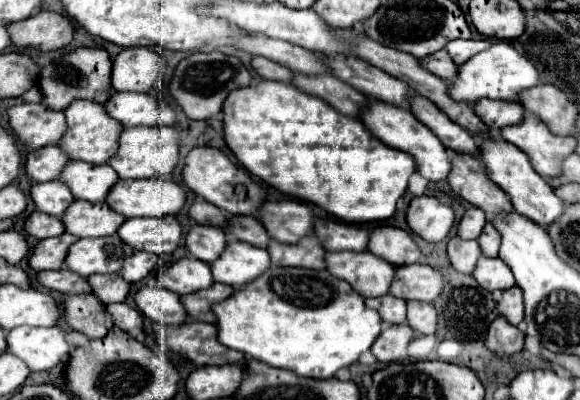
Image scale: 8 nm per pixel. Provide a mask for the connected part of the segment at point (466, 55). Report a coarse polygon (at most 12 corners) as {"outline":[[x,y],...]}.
{"outline":[[452,40],[446,50],[460,66],[492,44],[488,40]]}

